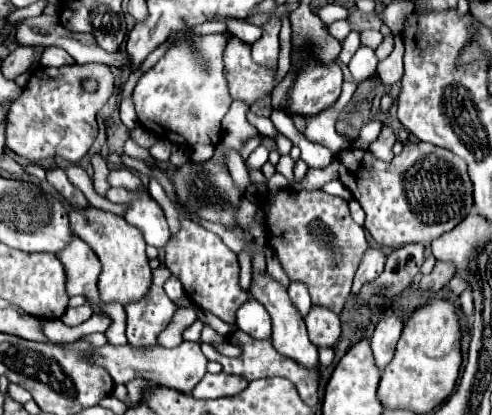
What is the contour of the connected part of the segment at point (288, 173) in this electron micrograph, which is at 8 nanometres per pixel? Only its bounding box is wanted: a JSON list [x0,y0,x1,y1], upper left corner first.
[277,157,295,185]

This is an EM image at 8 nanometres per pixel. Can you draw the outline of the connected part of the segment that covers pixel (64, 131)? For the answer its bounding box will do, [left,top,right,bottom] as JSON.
[5,63,115,165]

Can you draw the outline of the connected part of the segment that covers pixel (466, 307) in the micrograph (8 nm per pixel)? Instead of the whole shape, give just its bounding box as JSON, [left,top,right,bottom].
[459,287,474,318]

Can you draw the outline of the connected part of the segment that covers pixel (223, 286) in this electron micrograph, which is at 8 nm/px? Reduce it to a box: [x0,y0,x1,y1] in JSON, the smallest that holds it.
[165,217,249,323]

